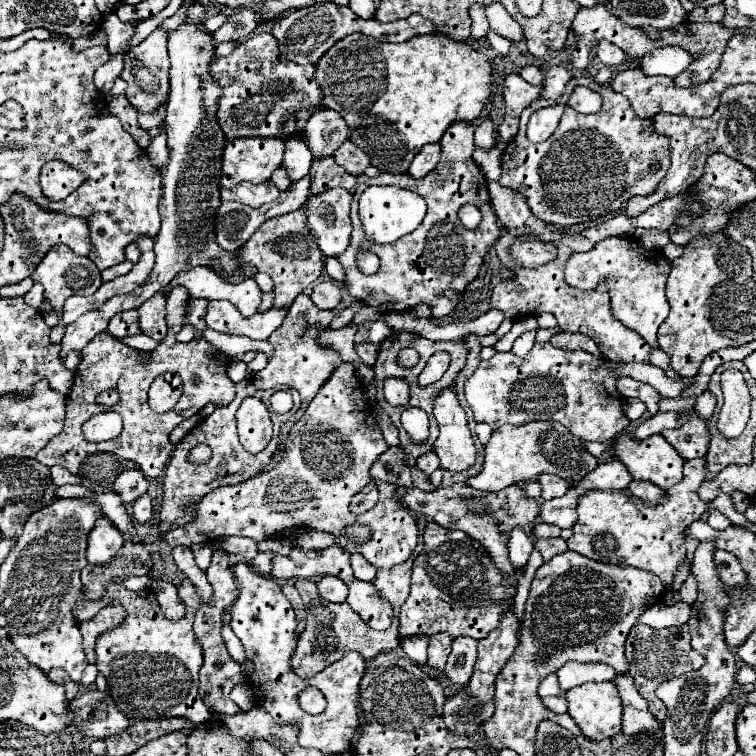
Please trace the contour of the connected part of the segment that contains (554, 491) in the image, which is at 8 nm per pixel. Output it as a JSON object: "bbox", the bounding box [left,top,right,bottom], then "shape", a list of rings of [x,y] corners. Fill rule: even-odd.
{"bbox":[539,475,569,501],"shape":[[[539,475],[539,485],[541,485],[541,499],[543,501],[565,495],[569,489],[567,481],[557,475]]]}

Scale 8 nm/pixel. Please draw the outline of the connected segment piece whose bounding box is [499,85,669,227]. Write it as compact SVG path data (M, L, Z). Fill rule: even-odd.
M599 85L599 93L603 97L603 107L599 113L581 115L567 107L559 127L543 143L531 143L525 135L527 121L531 117L527 113L533 109L527 107L521 113L519 133L503 151L499 185L523 193L529 201L531 213L545 223L571 227L615 215L625 207L629 197L651 195L657 189L657 181L665 177L669 167L669 137L659 135L653 121L637 117L631 103L621 93L615 93L607 85ZM551 141L557 141L557 145L569 155L571 161L575 161L575 165L583 165L583 177L579 177L579 181L569 181L569 185L551 185L551 193L555 193L555 197L547 197L547 181L543 181L543 157L551 153ZM654 161L660 163L655 172L651 170Z

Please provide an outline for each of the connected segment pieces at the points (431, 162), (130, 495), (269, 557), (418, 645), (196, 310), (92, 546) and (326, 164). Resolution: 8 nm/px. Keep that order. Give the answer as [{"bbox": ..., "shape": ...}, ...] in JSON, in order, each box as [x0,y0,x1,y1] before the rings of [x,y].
[{"bbox":[407,143,441,179],"shape":[[[439,143],[425,145],[425,147],[415,155],[415,159],[411,161],[411,165],[409,165],[409,169],[407,169],[407,175],[415,177],[415,179],[425,177],[425,175],[431,173],[431,171],[435,169],[435,165],[439,163],[439,155],[441,155]]]},{"bbox":[113,469,147,507],"shape":[[[127,469],[123,471],[115,483],[113,483],[113,491],[121,497],[121,503],[127,507],[131,505],[139,495],[143,495],[147,491],[147,479],[141,473],[141,469]]]},{"bbox":[251,553,275,573],"shape":[[[259,553],[259,555],[251,561],[251,565],[253,565],[253,569],[259,571],[259,573],[271,573],[271,561],[273,561],[273,557],[275,557],[275,553]]]},{"bbox":[401,637,428,665],"shape":[[[407,637],[401,641],[401,649],[413,663],[426,665],[428,644],[428,637]]]},{"bbox":[185,299,207,337],"shape":[[[189,299],[185,325],[195,325],[197,327],[197,337],[201,337],[203,329],[207,327],[205,325],[205,311],[207,311],[207,301],[205,299]]]},{"bbox":[87,515,123,563],"shape":[[[103,515],[95,523],[95,529],[89,533],[87,543],[87,561],[89,563],[107,563],[117,555],[117,551],[123,547],[123,535],[119,529]]]},{"bbox":[309,155,355,195],"shape":[[[333,155],[313,157],[309,195],[313,195],[313,193],[323,193],[323,191],[327,191],[327,189],[331,189],[331,187],[353,189],[353,185],[355,185],[355,177],[349,175],[341,165],[335,163]]]}]

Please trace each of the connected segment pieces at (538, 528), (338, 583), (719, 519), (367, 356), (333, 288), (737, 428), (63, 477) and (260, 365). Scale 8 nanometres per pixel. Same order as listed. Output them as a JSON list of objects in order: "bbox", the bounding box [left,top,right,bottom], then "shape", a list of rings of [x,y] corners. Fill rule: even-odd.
[{"bbox":[534,522,561,537],"shape":[[[540,522],[534,526],[534,531],[536,536],[559,537],[561,529],[555,525]]]},{"bbox":[317,575,349,603],"shape":[[[331,575],[317,581],[317,589],[319,589],[319,595],[331,603],[343,603],[349,591],[347,585],[339,577],[331,577]]]},{"bbox":[709,509,731,529],"shape":[[[709,509],[709,525],[713,529],[727,529],[731,525],[731,521],[721,513],[721,511],[715,511],[715,509]]]},{"bbox":[355,343,379,365],"shape":[[[357,343],[357,345],[355,345],[355,351],[359,353],[359,357],[361,357],[361,361],[363,361],[365,365],[373,365],[375,359],[377,359],[379,347],[373,345],[373,343]]]},{"bbox":[311,281,341,309],"shape":[[[329,281],[317,283],[311,293],[311,301],[323,309],[337,309],[341,301],[341,291],[335,283],[329,283]]]},{"bbox":[719,369,749,437],"shape":[[[727,369],[721,375],[721,389],[723,389],[723,407],[719,415],[719,431],[725,437],[739,437],[749,421],[749,389],[743,379],[743,373],[737,369]]]},{"bbox":[51,467,81,485],"shape":[[[51,467],[51,479],[57,483],[57,485],[67,485],[67,483],[75,483],[79,485],[81,483],[81,477],[79,475],[73,475],[69,473],[65,467]]]},{"bbox":[247,352,267,378],"shape":[[[258,352],[256,358],[247,364],[247,378],[252,378],[255,373],[265,368],[267,362],[267,356],[263,352]]]}]

